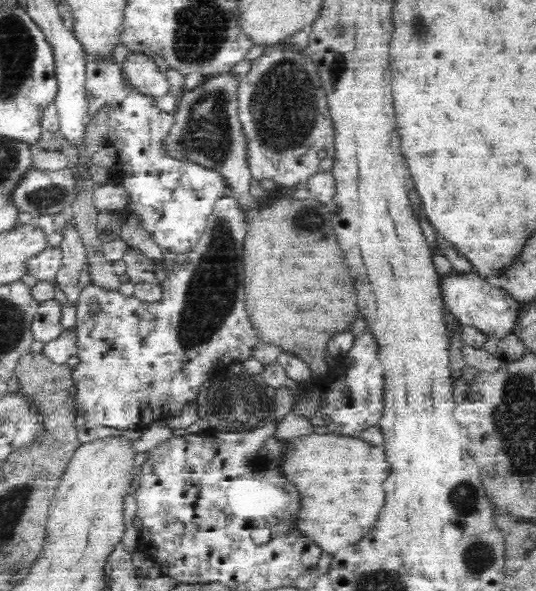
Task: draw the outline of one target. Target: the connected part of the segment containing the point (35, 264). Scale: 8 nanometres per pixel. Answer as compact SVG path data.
M45 248L37 255L27 258L25 261L25 274L35 277L37 282L47 282L53 285L54 299L66 301L63 290L59 288L56 273L61 267L61 250L59 248Z

